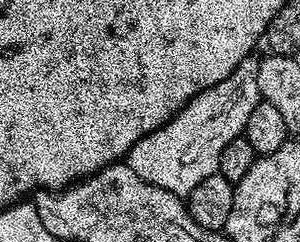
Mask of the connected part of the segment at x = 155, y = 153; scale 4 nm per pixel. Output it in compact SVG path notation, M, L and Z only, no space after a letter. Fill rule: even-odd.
M256 58L244 59L231 73L231 77L223 77L223 81L219 81L219 85L211 85L211 89L203 89L203 93L196 95L183 110L177 112L175 117L171 117L167 125L135 141L135 145L129 150L127 164L135 171L136 176L150 182L151 185L159 186L160 189L167 189L180 197L188 197L191 189L199 185L199 181L218 174L221 152L235 138L244 136L247 117L251 117L255 105L262 102L257 80L257 65ZM205 111L217 111L217 113L215 117L205 119ZM207 137L215 139L213 147L215 155L199 155L199 151L203 151L199 143ZM195 155L199 161L199 169L183 167L183 163L195 161Z

